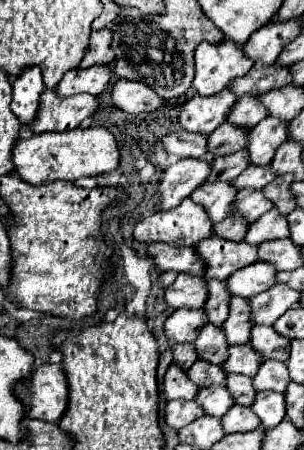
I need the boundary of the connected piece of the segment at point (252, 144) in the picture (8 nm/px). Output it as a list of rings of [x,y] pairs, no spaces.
[[[265,117],[247,131],[247,159],[251,165],[265,167],[271,161],[271,155],[275,155],[275,149],[283,143],[283,137],[287,137],[287,123],[275,121],[275,117]]]

